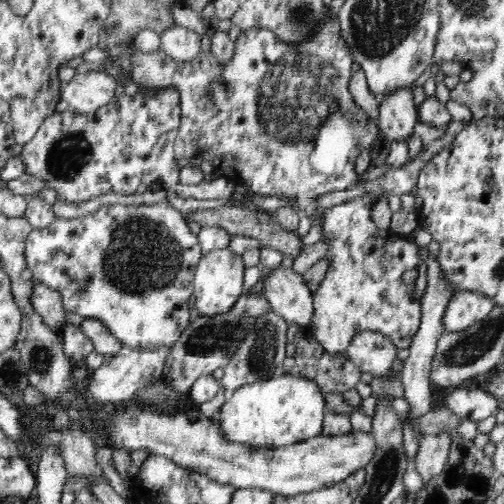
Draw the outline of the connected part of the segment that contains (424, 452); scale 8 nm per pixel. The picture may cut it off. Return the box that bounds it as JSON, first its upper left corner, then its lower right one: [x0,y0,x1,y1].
[414,433,451,485]

